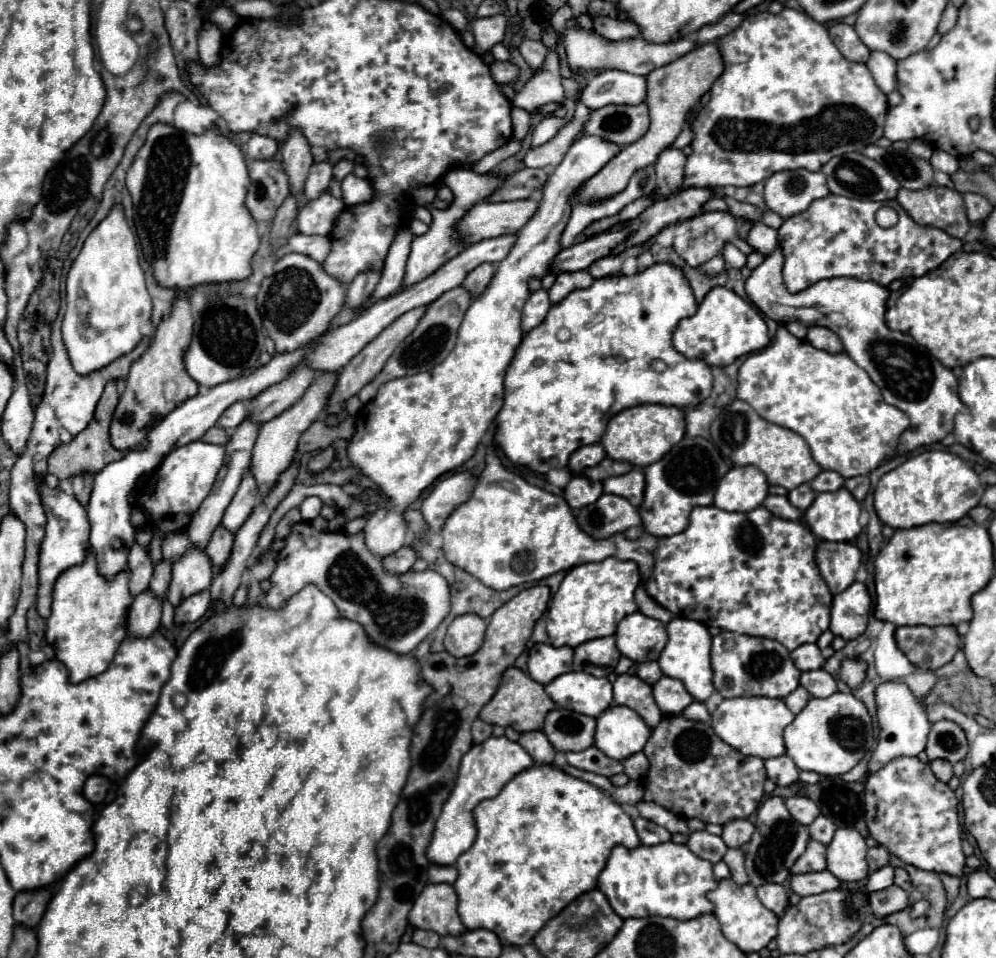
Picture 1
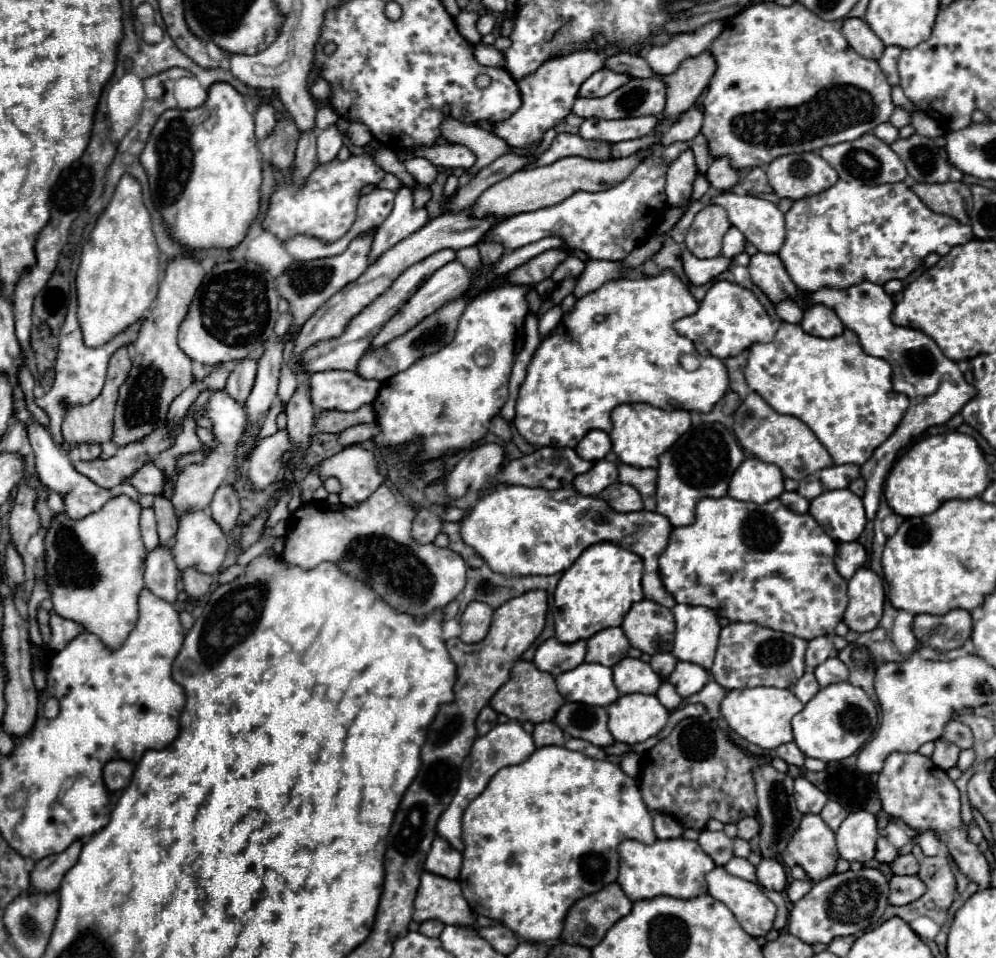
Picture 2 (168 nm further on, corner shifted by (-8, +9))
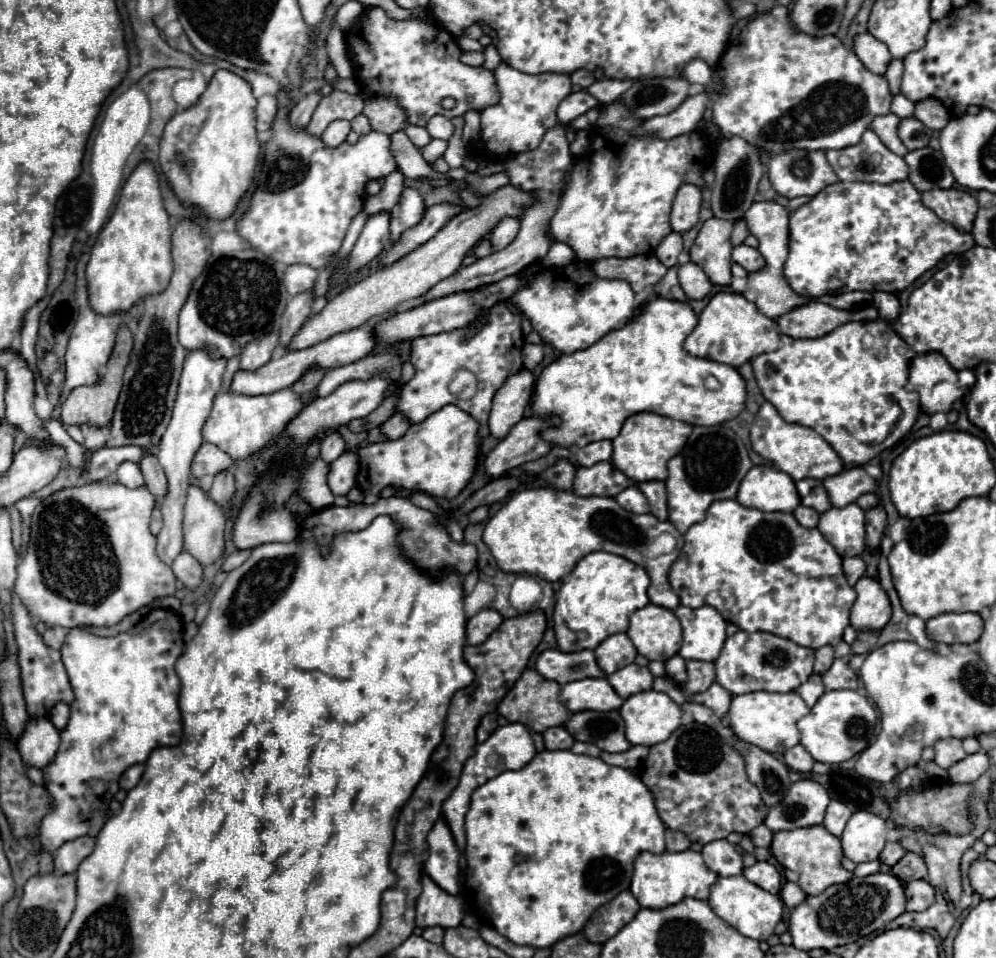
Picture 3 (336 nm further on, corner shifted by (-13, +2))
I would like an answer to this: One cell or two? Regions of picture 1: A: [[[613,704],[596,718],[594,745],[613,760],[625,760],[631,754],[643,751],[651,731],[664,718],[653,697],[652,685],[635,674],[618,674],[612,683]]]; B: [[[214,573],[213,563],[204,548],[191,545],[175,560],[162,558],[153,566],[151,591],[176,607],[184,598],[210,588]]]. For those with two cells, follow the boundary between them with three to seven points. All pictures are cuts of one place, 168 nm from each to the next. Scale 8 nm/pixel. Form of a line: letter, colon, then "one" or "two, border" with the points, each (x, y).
A: two, border (613, 704), (627, 705), (651, 729)
B: two, border (172, 561), (170, 578), (164, 593), (166, 598)

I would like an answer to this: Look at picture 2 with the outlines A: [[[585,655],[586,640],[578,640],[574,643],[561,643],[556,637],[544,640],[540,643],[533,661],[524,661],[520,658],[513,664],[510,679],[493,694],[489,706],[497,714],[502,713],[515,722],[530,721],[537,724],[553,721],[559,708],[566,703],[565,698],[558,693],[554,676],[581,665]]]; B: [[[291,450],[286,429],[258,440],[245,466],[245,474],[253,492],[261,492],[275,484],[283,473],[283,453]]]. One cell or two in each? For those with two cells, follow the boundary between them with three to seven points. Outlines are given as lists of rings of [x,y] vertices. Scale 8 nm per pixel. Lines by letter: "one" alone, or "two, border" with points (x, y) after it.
A: two, border (532, 661), (538, 668), (549, 672), (553, 676)
B: one

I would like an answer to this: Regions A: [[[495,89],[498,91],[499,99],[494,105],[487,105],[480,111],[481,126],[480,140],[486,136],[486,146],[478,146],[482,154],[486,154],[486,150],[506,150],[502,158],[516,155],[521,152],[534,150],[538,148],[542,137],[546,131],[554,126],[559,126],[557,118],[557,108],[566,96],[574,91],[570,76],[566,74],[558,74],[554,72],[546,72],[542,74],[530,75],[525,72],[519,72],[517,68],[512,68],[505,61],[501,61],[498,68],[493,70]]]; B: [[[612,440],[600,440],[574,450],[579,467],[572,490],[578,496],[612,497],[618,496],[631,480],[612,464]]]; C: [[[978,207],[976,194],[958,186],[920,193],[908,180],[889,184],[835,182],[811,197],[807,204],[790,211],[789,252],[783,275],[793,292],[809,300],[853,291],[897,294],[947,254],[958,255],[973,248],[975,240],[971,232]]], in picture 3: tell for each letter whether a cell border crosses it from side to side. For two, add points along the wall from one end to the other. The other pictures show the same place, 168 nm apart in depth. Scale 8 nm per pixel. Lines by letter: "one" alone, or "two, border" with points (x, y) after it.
A: one
B: two, border (610, 461), (606, 459), (589, 466), (579, 466)
C: two, border (921, 193), (921, 201), (941, 219), (951, 223), (959, 231), (970, 233)

